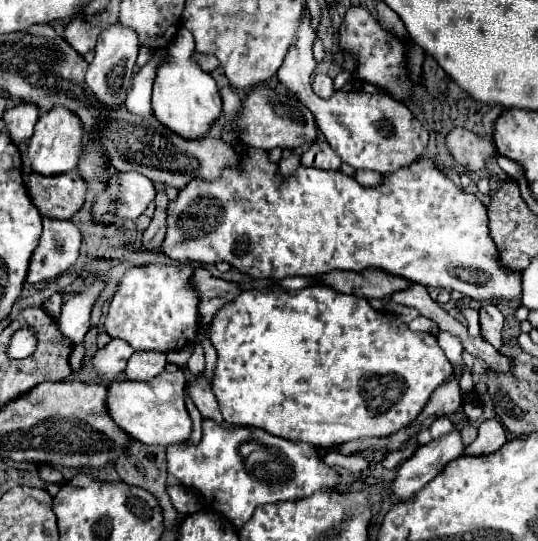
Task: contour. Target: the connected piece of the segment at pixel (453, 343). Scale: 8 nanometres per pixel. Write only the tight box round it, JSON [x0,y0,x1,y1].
[437,331,464,382]

